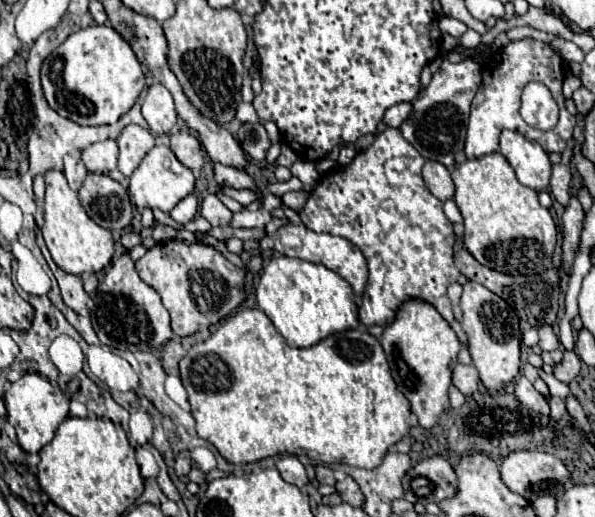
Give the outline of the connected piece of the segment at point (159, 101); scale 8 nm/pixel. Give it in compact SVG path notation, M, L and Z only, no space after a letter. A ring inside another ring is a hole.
M155 82L147 90L147 96L143 100L141 112L143 112L143 118L147 120L149 128L153 132L157 132L157 134L167 134L175 126L175 122L177 122L177 112L175 112L173 96L159 82Z

